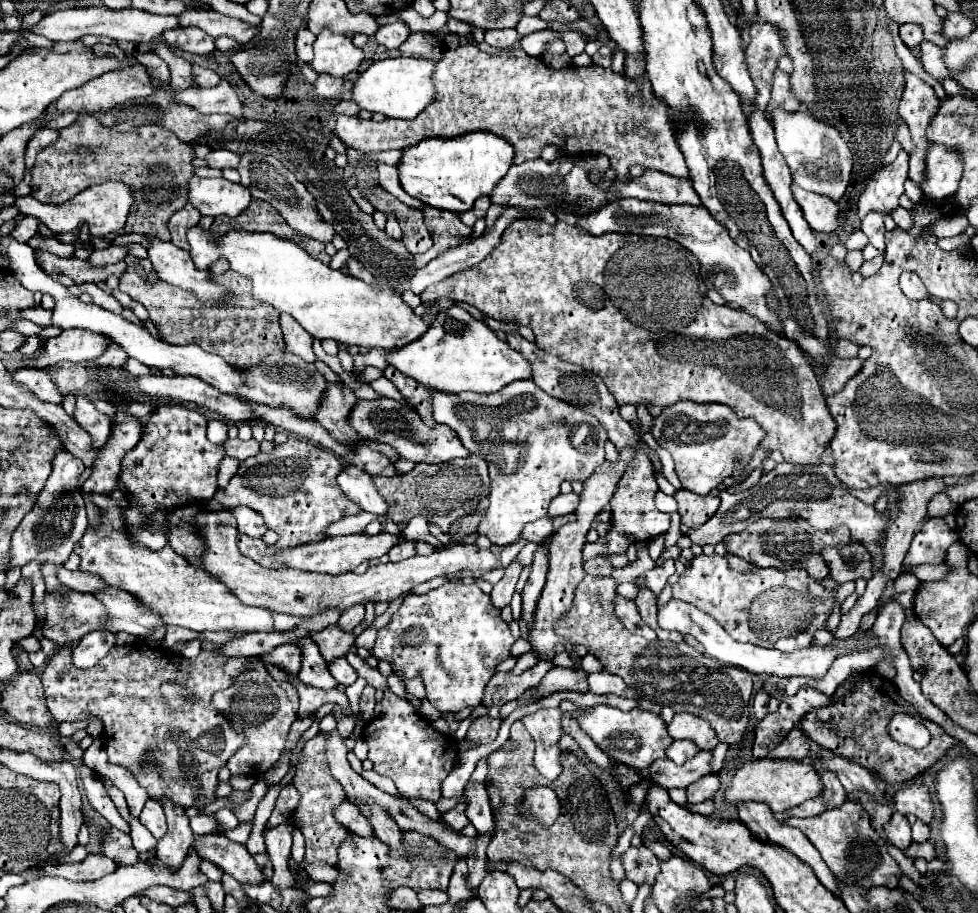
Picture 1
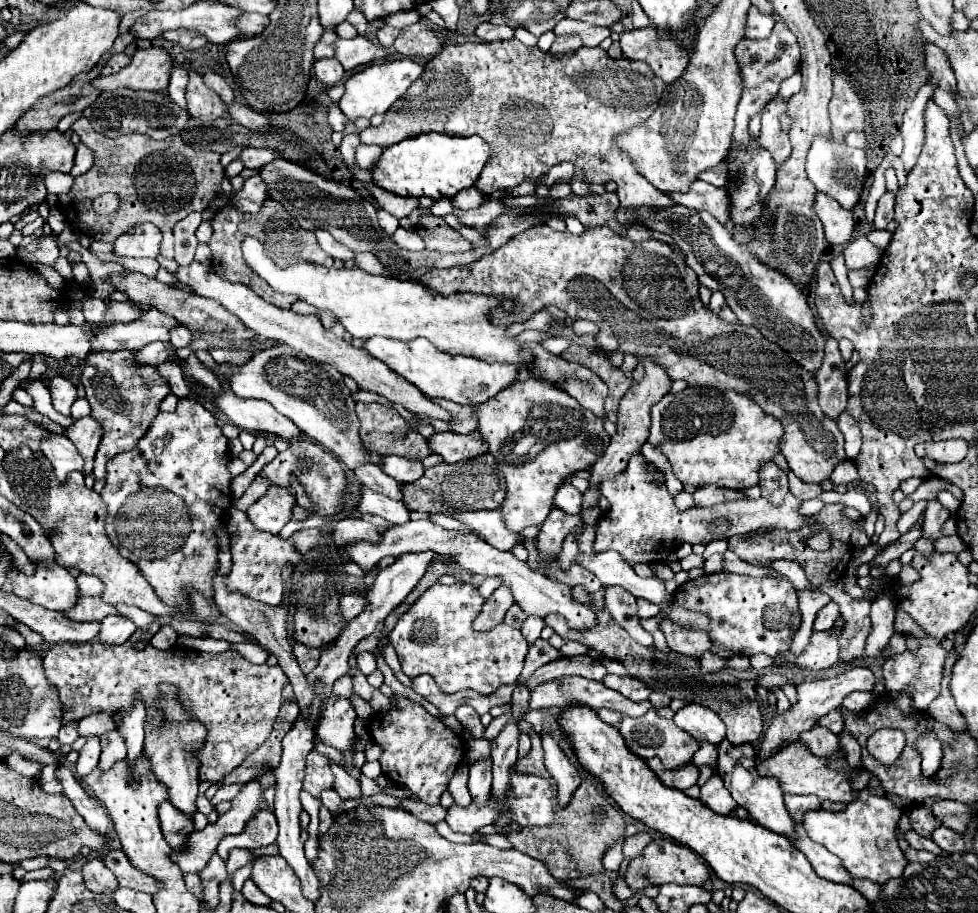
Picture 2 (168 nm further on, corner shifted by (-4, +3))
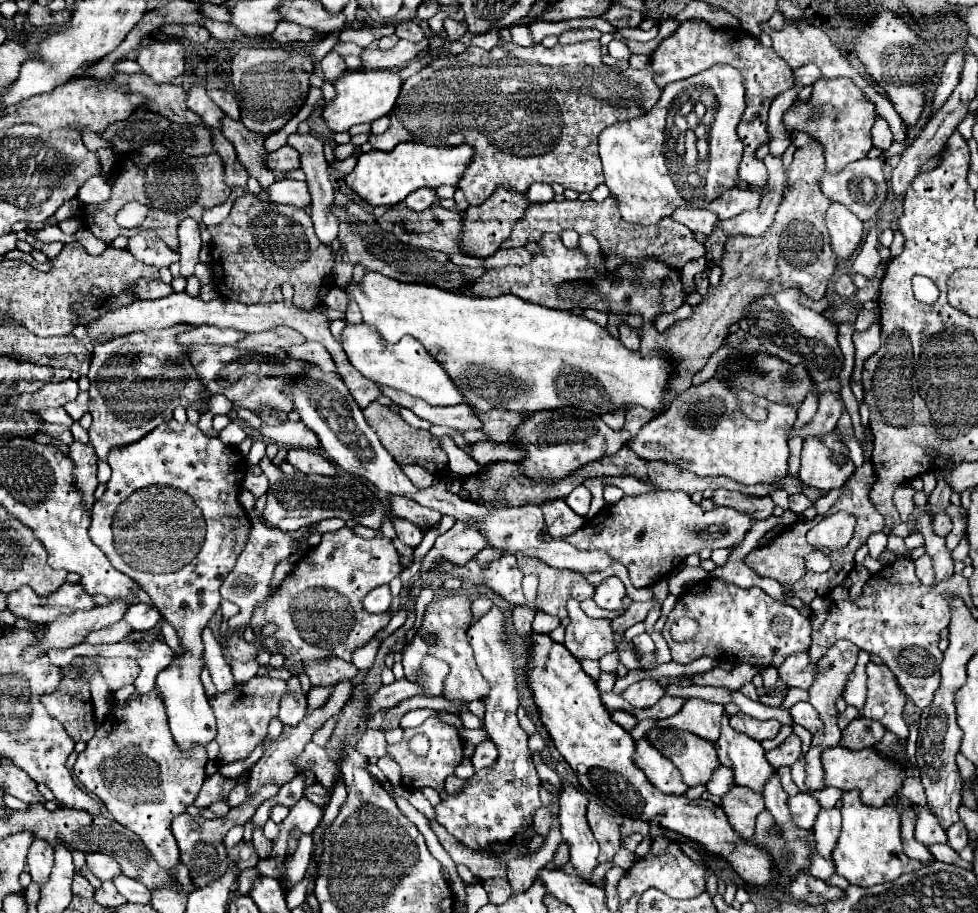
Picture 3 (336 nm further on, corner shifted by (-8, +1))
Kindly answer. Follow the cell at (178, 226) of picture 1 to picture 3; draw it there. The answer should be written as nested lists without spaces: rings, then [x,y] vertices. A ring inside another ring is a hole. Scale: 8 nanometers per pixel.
[[[184,218],[178,224],[178,238],[180,238],[180,274],[184,278],[194,274],[194,266],[198,264],[200,252],[200,228],[192,218]]]

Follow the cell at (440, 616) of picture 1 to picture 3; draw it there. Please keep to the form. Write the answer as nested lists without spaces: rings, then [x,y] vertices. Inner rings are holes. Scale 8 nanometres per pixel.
[[[454,590],[454,592],[440,594],[438,600],[428,604],[420,628],[416,630],[414,638],[406,644],[406,648],[402,652],[404,674],[410,682],[418,682],[422,678],[424,656],[430,654],[430,656],[436,656],[436,658],[448,662],[450,674],[444,680],[444,698],[446,700],[472,702],[472,700],[486,698],[486,694],[490,692],[490,684],[486,682],[482,672],[478,672],[478,666],[474,664],[472,648],[466,640],[466,628],[472,622],[470,606],[472,606],[472,594],[468,590]]]

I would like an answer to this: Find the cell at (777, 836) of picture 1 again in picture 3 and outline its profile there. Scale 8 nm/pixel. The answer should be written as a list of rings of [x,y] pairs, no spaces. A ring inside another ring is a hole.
[[[724,714],[722,734],[714,746],[718,750],[718,760],[724,766],[732,768],[734,782],[738,786],[762,794],[766,780],[770,780],[770,776],[776,774],[764,758],[762,744],[746,734],[732,730],[728,724],[728,714]]]

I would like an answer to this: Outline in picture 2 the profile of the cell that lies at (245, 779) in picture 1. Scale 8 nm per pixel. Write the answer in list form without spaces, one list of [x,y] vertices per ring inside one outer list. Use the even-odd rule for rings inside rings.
[[[226,784],[226,786],[220,786],[218,792],[214,794],[214,798],[210,800],[212,806],[218,806],[218,804],[224,802],[224,800],[232,800],[232,798],[236,796],[238,788],[242,788],[242,784]]]

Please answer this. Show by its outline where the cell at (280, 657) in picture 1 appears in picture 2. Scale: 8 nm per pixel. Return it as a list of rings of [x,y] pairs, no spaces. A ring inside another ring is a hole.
[[[294,644],[294,654],[296,654],[298,664],[300,664],[304,674],[310,674],[310,670],[314,670],[314,666],[318,666],[320,652],[322,650],[318,650],[318,648],[308,648],[308,646],[302,646],[302,644]]]

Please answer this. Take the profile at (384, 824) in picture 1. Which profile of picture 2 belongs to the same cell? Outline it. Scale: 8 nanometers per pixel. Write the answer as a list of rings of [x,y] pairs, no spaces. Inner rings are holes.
[[[330,760],[328,764],[330,764],[330,770],[334,774],[334,790],[338,792],[338,796],[344,798],[344,800],[348,800],[348,798],[360,800],[362,792],[360,792],[358,780],[350,778],[350,774],[346,774],[346,770],[342,770],[342,766],[338,766],[336,762]]]

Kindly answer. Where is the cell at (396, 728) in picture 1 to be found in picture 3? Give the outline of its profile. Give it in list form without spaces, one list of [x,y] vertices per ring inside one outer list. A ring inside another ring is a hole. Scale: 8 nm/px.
[[[430,716],[428,720],[424,720],[422,726],[418,728],[406,728],[404,730],[404,738],[394,744],[394,746],[388,746],[388,754],[398,762],[400,770],[402,770],[402,786],[404,788],[412,788],[412,790],[418,790],[418,788],[424,788],[424,786],[430,786],[434,788],[436,792],[442,792],[444,790],[444,780],[454,774],[456,766],[460,764],[462,760],[462,752],[464,752],[464,744],[458,736],[458,730],[454,726],[448,726],[446,722],[442,722],[440,718],[436,716]],[[416,734],[424,734],[428,740],[430,740],[430,750],[426,756],[418,756],[410,750],[410,740],[416,736]]]

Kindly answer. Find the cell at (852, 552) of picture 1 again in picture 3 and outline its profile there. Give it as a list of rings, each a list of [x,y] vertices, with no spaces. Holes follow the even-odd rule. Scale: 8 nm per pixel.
[[[938,512],[934,516],[934,520],[932,520],[932,526],[934,526],[934,534],[946,536],[952,530],[952,520],[950,520],[950,516],[946,512]]]

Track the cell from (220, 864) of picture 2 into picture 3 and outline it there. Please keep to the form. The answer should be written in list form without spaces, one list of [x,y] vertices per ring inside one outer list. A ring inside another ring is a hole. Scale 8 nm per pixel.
[[[235,826],[230,829],[224,838],[224,845],[228,848],[232,848],[237,845],[238,842],[242,840],[242,832],[244,832],[243,826]]]

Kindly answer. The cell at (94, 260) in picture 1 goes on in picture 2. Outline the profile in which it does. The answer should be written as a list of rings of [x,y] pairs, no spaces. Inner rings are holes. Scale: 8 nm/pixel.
[[[146,222],[132,226],[126,234],[122,234],[114,244],[114,254],[126,258],[158,258],[160,254],[162,232],[158,226]]]

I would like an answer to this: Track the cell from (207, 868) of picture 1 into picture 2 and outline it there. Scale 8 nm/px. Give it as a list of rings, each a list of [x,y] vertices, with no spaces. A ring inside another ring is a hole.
[[[262,810],[256,818],[252,818],[244,832],[232,838],[224,838],[218,846],[218,854],[222,856],[223,861],[227,861],[229,852],[232,848],[262,848],[274,844],[278,838],[278,824],[276,818],[270,810]],[[250,844],[250,846],[248,846]]]

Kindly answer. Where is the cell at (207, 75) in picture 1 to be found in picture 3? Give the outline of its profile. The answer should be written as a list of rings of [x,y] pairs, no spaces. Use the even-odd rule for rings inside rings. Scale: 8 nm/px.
[[[210,88],[208,96],[222,108],[222,112],[226,112],[230,118],[238,120],[240,118],[240,106],[238,100],[228,92],[228,90],[218,90],[218,88]]]

